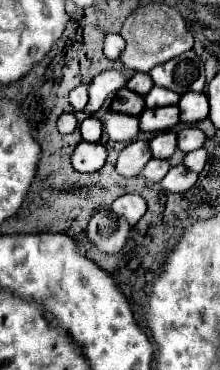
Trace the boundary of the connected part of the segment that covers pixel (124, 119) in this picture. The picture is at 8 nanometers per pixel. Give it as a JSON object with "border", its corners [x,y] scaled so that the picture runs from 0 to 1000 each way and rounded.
{"border":[[[486,300],[468,349],[514,381],[605,381],[632,365],[632,322],[532,300]]]}

